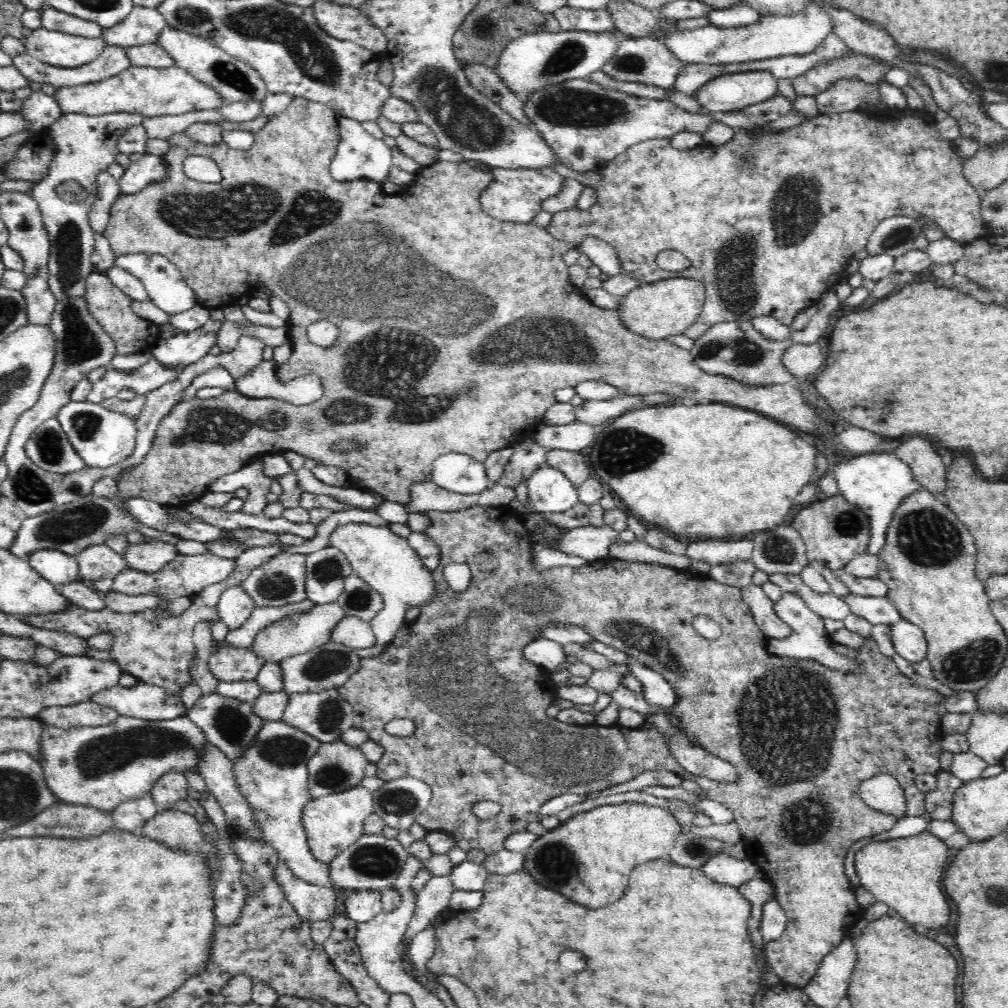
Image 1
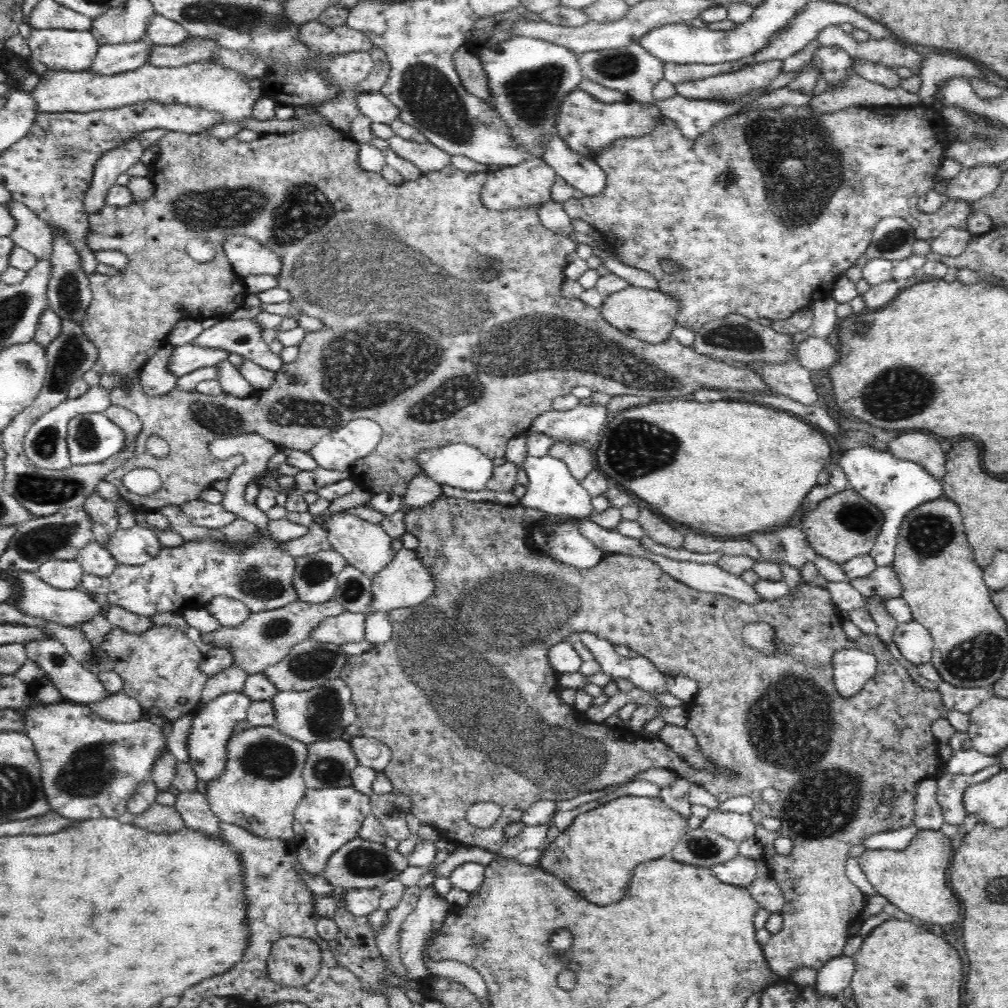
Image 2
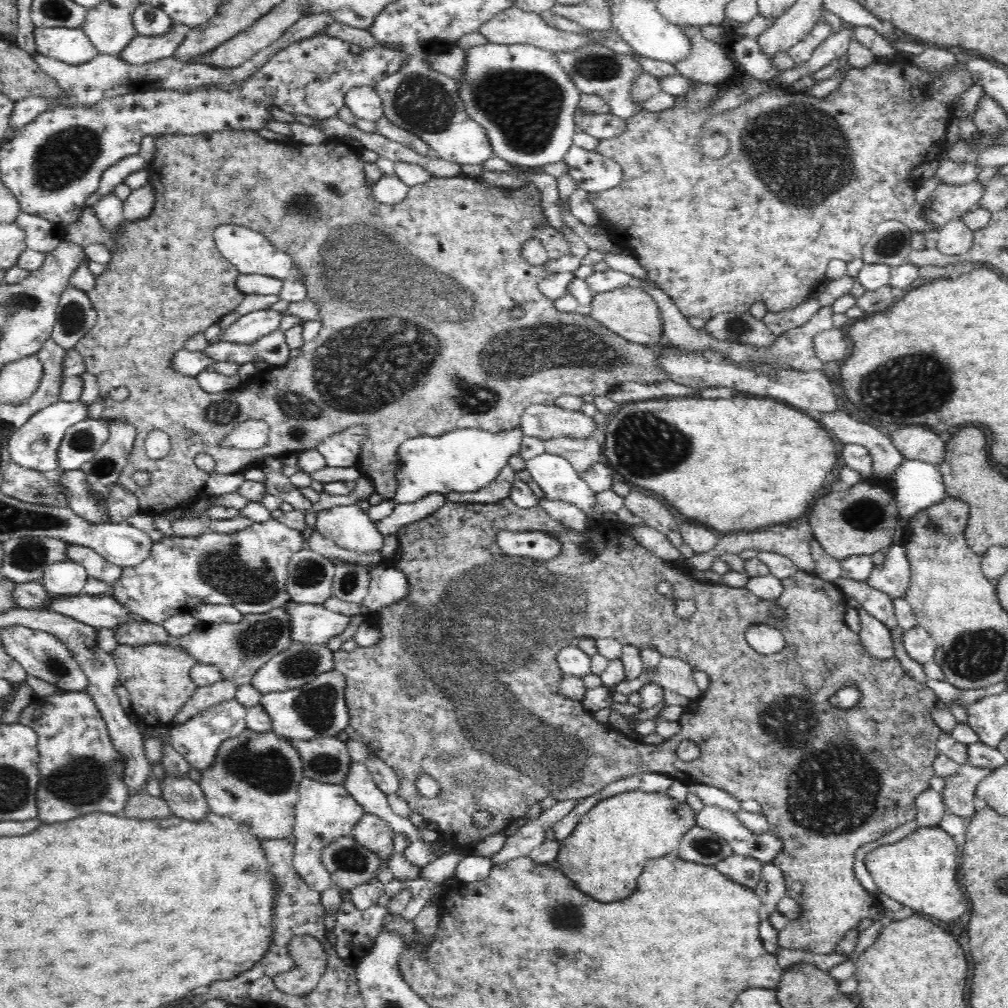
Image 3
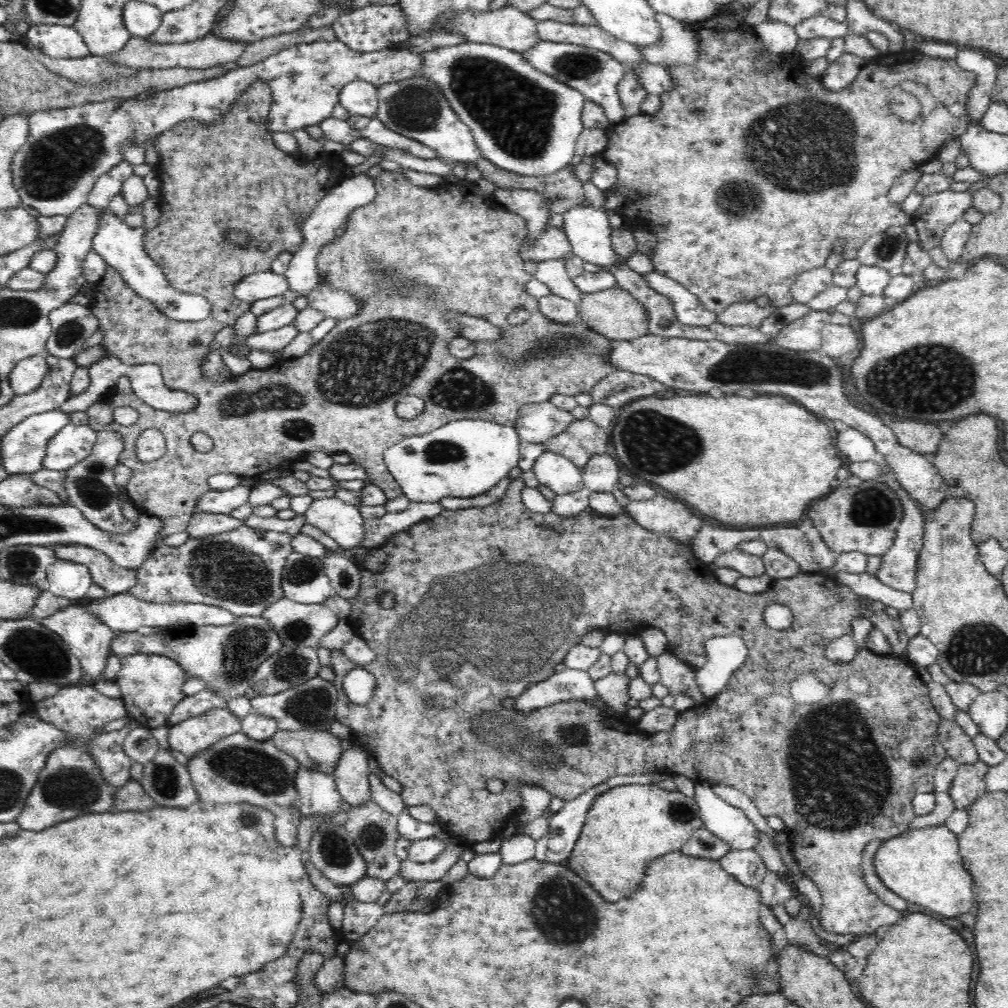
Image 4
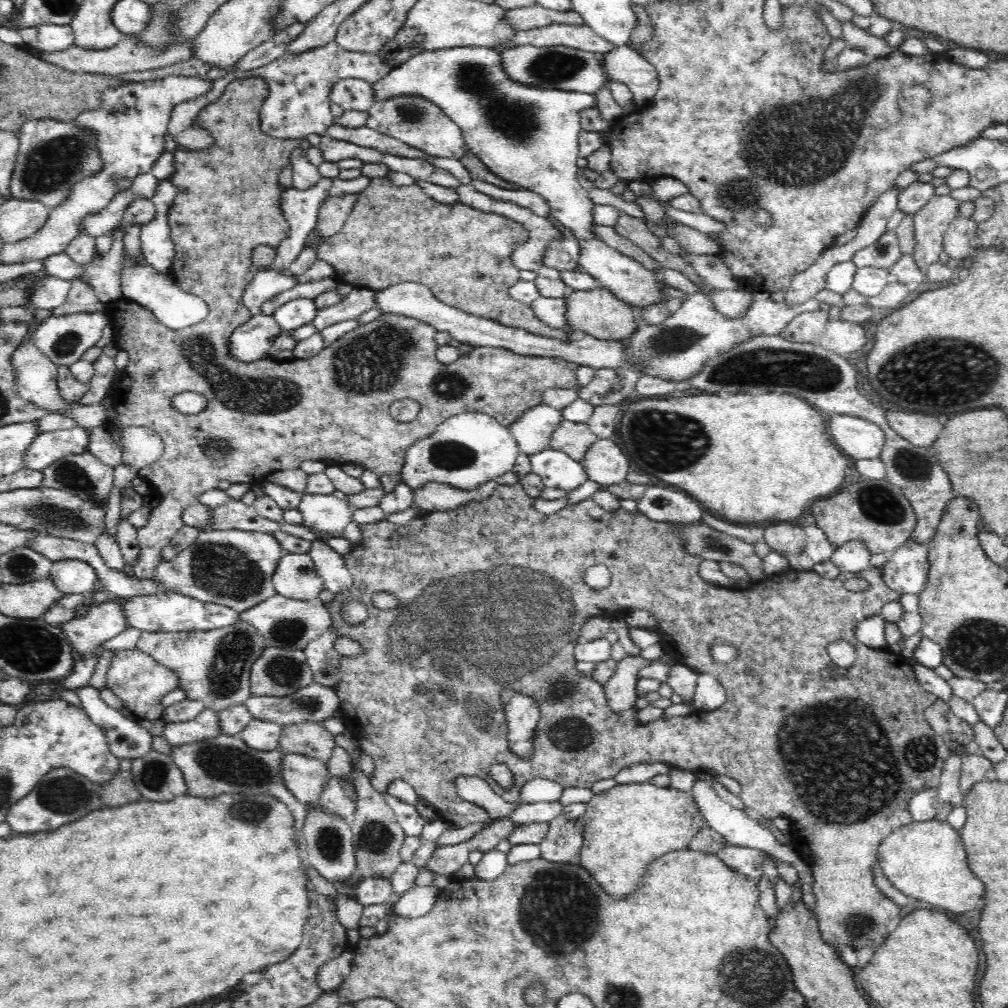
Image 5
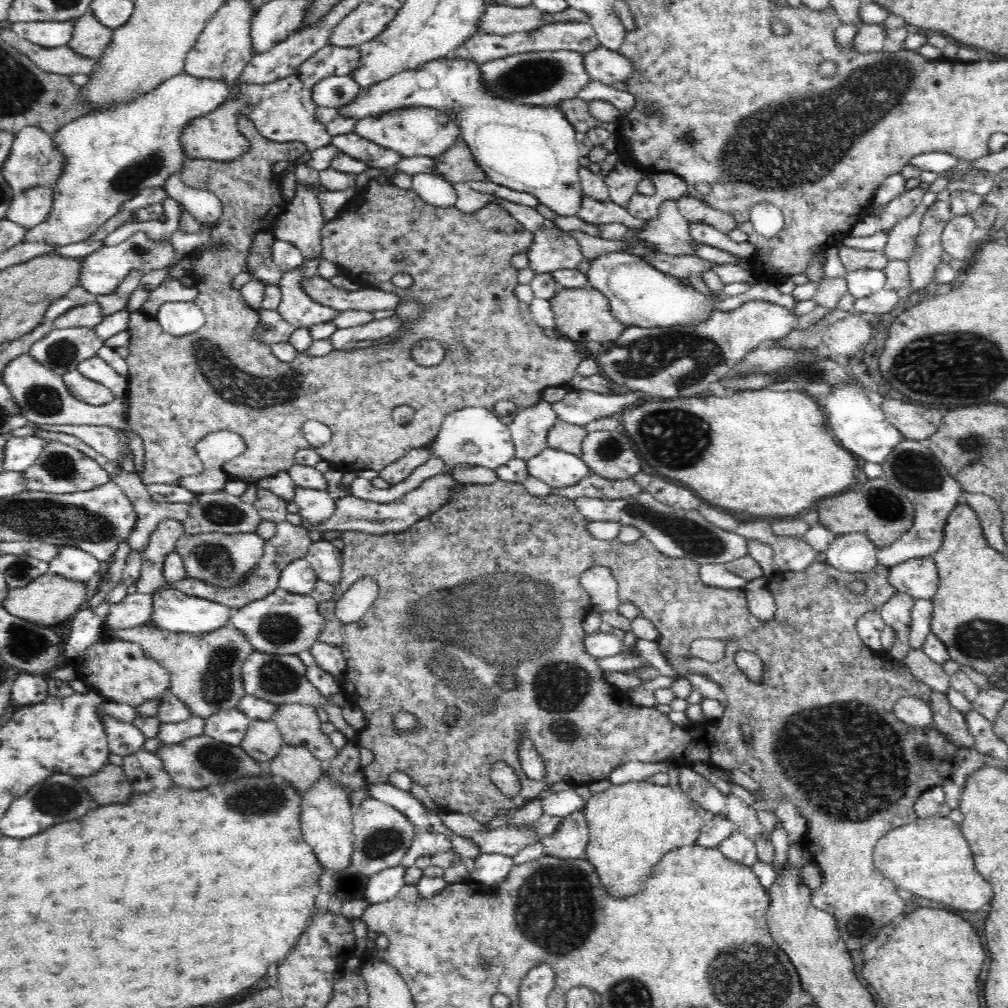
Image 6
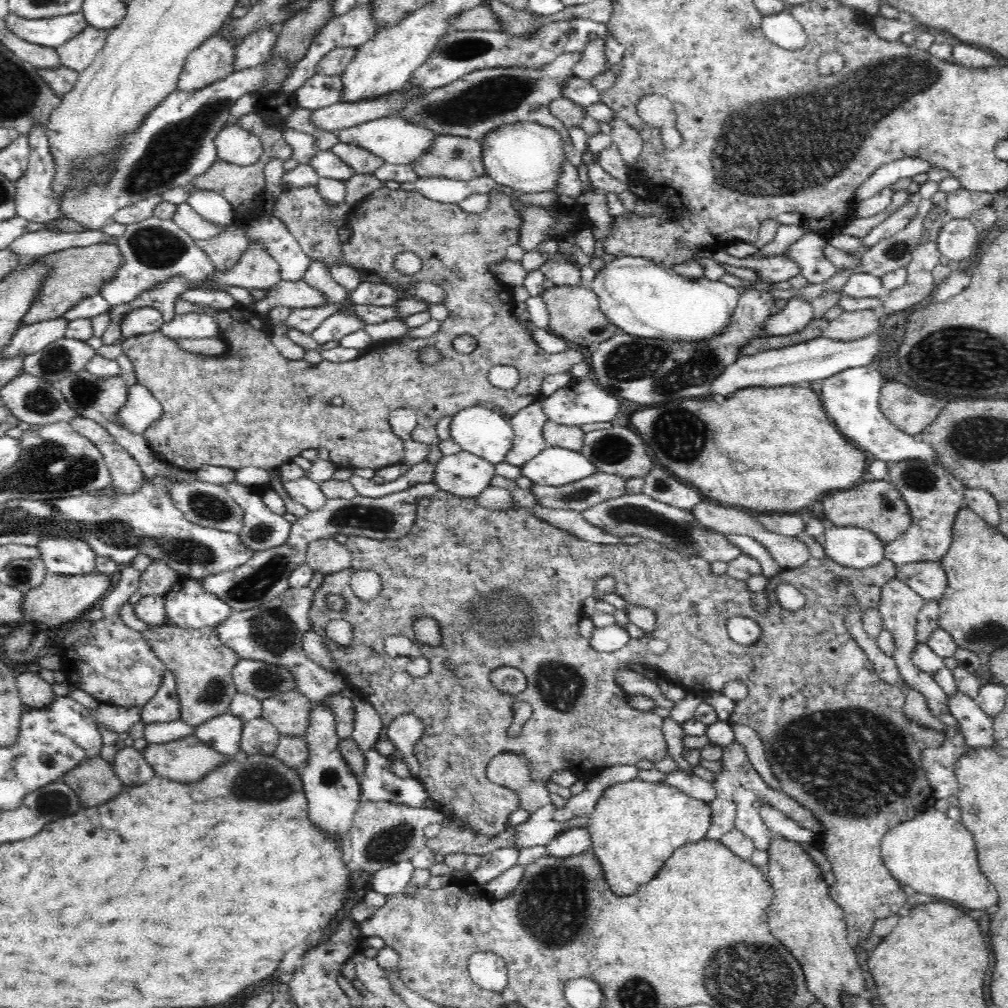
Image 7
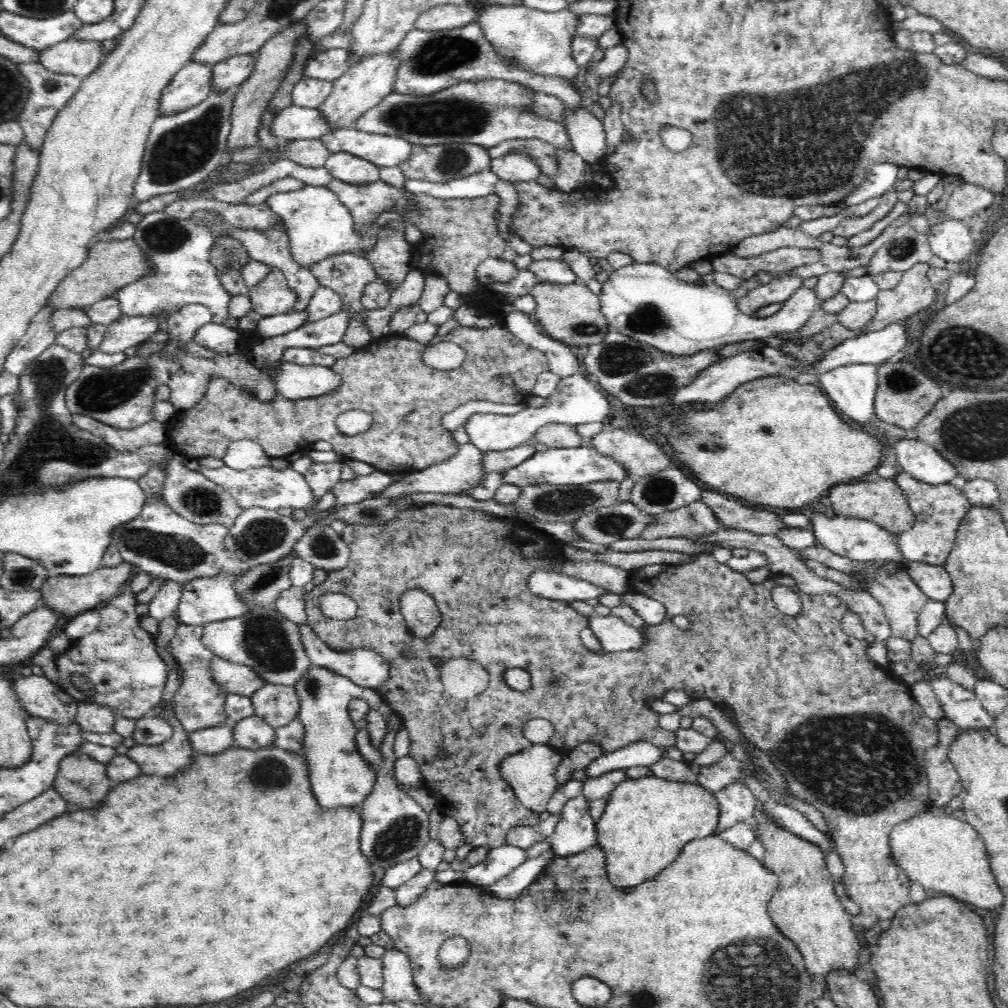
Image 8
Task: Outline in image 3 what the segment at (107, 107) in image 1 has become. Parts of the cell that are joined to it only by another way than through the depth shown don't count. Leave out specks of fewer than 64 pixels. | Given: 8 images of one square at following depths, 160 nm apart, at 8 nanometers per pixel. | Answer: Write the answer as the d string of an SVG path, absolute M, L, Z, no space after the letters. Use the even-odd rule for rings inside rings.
M330 11L306 15L304 18L300 18L296 25L292 26L280 40L277 40L278 42L274 42L268 49L258 52L256 56L244 62L241 66L226 69L205 63L185 64L172 57L142 64L142 66L133 66L117 58L116 55L100 55L86 64L70 65L37 53L33 56L34 61L40 69L58 83L58 87L62 89L62 94L58 94L58 96L27 96L22 100L16 100L10 121L20 131L36 116L40 116L42 112L46 112L49 108L78 105L89 107L98 104L99 100L104 100L105 98L134 94L138 91L148 92L164 89L180 93L191 93L202 89L211 89L212 87L218 87L218 89L224 91L241 89L242 83L248 80L259 68L266 65L279 49L286 47L289 43L297 42L296 40L310 38L314 34L323 33L326 28L335 23L338 22Z

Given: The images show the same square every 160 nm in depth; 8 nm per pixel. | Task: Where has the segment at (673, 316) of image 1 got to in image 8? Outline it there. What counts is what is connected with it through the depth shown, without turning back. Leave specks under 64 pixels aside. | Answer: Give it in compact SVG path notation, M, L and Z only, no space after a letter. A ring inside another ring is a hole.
M579 281L572 284L538 283L531 292L536 299L535 315L548 336L570 345L592 346L605 339L609 326L600 308L599 296Z

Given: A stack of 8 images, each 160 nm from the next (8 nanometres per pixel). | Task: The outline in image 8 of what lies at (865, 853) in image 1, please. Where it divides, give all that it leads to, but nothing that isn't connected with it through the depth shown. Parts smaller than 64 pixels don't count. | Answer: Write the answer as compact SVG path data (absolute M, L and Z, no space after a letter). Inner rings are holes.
M925 810L922 814L897 824L890 832L890 853L912 883L920 882L926 890L946 892L978 908L994 908L1004 902L990 866L988 854L978 832L942 810Z

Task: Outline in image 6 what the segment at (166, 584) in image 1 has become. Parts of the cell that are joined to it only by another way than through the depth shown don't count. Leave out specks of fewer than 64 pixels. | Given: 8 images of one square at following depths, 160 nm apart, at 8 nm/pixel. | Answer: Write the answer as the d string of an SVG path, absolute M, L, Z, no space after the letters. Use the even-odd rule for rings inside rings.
M208 532L196 536L182 536L176 543L175 550L183 558L186 577L204 581L214 587L229 589L241 585L257 569L266 542L257 533Z

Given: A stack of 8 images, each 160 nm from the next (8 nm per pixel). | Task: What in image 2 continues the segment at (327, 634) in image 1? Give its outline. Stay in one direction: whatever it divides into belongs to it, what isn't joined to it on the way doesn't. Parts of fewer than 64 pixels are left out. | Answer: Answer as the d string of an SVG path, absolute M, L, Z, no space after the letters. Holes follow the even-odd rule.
M334 599L324 604L310 604L298 600L294 604L276 610L252 613L245 623L237 627L220 625L217 631L209 635L201 635L201 639L213 647L224 646L224 644L229 646L234 662L249 675L256 674L256 672L265 672L269 666L284 660L294 645L312 639L312 633L323 623L323 620L343 612L344 608Z

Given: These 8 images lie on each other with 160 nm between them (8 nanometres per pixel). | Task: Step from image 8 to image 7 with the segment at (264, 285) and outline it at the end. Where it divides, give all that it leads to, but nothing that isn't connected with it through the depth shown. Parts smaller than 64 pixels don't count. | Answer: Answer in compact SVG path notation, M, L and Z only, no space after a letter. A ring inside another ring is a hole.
M281 280L275 287L267 289L267 297L256 301L249 309L264 317L275 306L293 308L318 308L329 303L321 290L300 280Z

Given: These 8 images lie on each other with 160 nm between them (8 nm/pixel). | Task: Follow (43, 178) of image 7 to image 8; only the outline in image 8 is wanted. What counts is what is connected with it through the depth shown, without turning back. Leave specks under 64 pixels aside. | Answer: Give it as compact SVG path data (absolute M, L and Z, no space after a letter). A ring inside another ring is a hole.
M34 62L20 64L20 69L23 76L27 78L27 82L30 83L31 91L18 122L24 132L23 142L38 153L43 145L46 132L50 129L54 118L64 108L64 105L70 100L71 96L74 96L74 92L78 90L82 79L70 74L52 72L46 69L46 67L42 67L42 64L36 64Z

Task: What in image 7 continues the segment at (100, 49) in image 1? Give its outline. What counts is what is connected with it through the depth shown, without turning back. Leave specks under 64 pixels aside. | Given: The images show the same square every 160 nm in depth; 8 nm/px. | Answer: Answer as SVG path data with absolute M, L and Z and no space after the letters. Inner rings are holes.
M81 12L42 20L26 20L11 13L6 18L6 25L14 35L27 42L56 50L89 26Z

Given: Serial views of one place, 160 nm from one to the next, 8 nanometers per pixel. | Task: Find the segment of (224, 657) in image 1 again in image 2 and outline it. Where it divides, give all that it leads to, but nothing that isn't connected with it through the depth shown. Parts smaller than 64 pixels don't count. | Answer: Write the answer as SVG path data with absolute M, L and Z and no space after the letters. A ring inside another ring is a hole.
M232 662L226 670L208 677L205 682L204 690L202 693L201 702L210 702L220 694L232 692L232 690L243 690L248 673L242 670L235 662Z

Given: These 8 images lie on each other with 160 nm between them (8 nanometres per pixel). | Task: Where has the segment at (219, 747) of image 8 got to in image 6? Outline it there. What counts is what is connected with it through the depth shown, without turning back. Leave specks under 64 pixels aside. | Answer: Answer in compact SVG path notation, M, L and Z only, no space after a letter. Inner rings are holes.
M239 708L220 710L205 719L205 734L232 746L241 746L249 718Z

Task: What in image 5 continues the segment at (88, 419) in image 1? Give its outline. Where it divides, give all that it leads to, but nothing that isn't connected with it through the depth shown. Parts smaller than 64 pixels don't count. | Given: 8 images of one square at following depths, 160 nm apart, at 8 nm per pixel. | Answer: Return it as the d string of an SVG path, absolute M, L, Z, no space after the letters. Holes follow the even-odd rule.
M76 425L66 430L43 432L34 439L26 453L26 466L31 470L44 471L62 457L89 452L90 433Z

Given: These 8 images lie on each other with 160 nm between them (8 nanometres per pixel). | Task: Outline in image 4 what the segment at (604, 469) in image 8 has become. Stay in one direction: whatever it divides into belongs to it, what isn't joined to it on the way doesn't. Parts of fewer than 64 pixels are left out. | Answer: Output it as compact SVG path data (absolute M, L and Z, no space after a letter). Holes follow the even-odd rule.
M544 451L532 470L538 483L557 496L576 494L585 488L581 469L561 454Z

